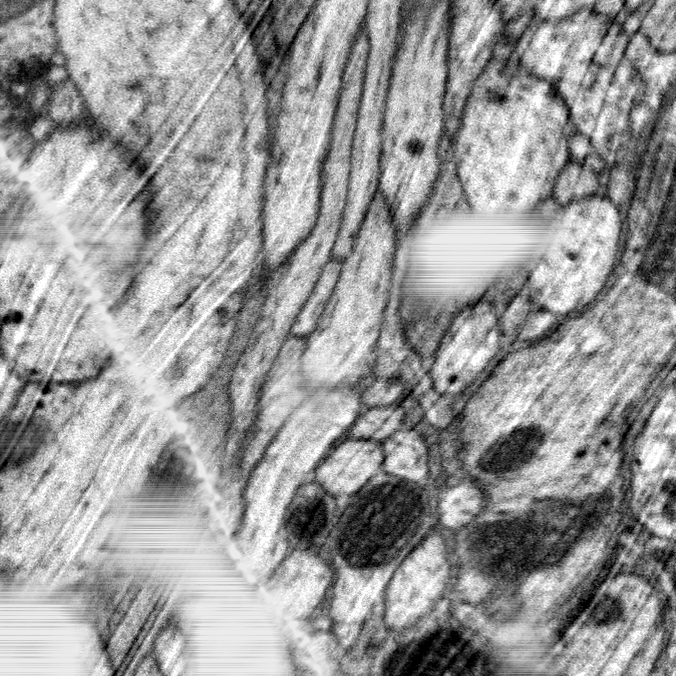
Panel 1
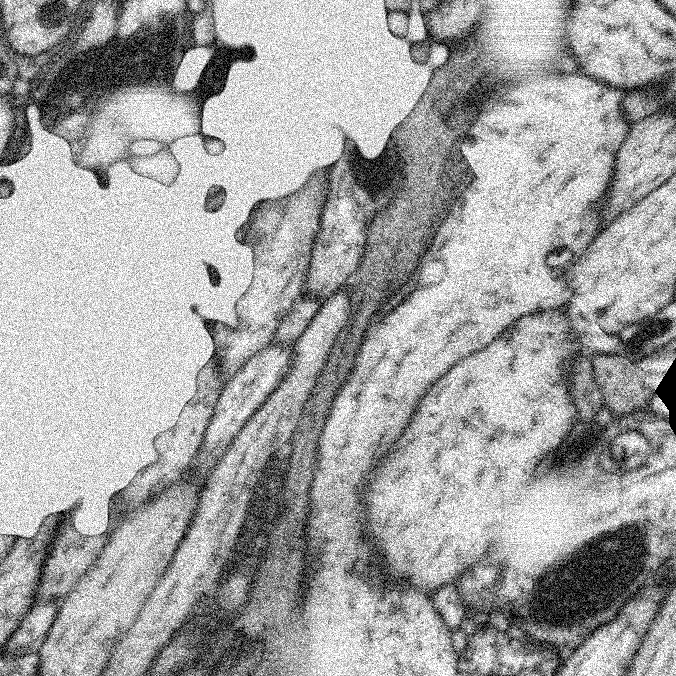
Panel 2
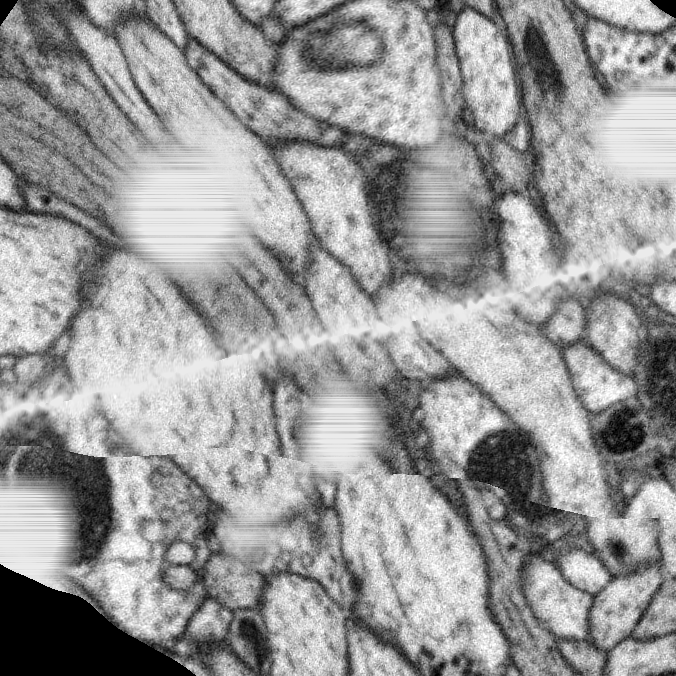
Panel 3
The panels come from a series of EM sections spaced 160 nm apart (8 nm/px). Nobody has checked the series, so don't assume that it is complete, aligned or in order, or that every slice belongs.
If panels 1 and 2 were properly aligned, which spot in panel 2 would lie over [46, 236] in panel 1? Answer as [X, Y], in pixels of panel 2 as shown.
[519, 449]

